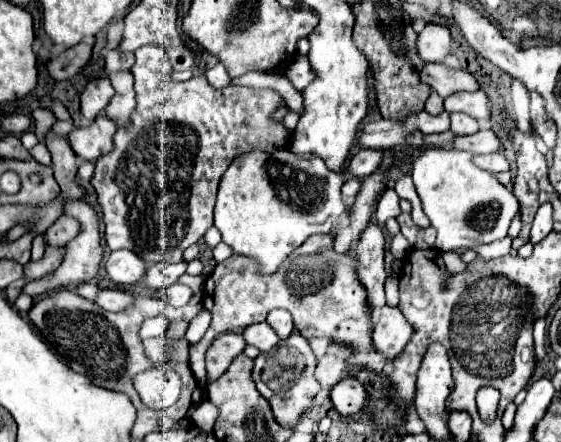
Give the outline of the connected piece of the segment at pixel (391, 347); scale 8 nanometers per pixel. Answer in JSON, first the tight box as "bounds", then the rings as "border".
{"bounds":[373,306,411,358],"border":[[[383,306],[375,322],[373,344],[377,352],[381,352],[385,358],[395,358],[403,352],[405,344],[411,338],[411,332],[411,324],[405,320],[399,308]]]}

